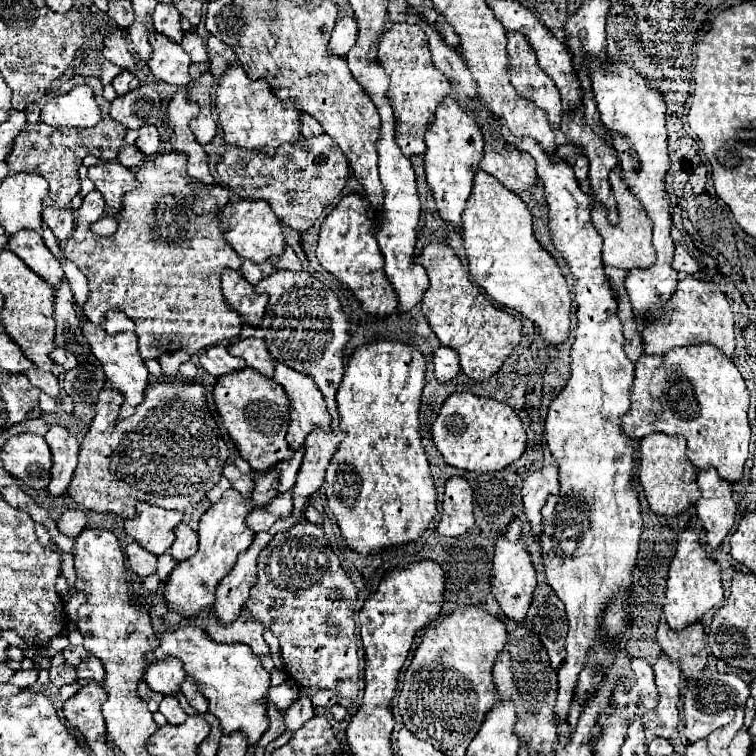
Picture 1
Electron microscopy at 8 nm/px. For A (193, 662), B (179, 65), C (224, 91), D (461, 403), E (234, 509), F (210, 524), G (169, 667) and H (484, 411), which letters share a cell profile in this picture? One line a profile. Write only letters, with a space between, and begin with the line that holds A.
A
B
C
D H
E F
G

